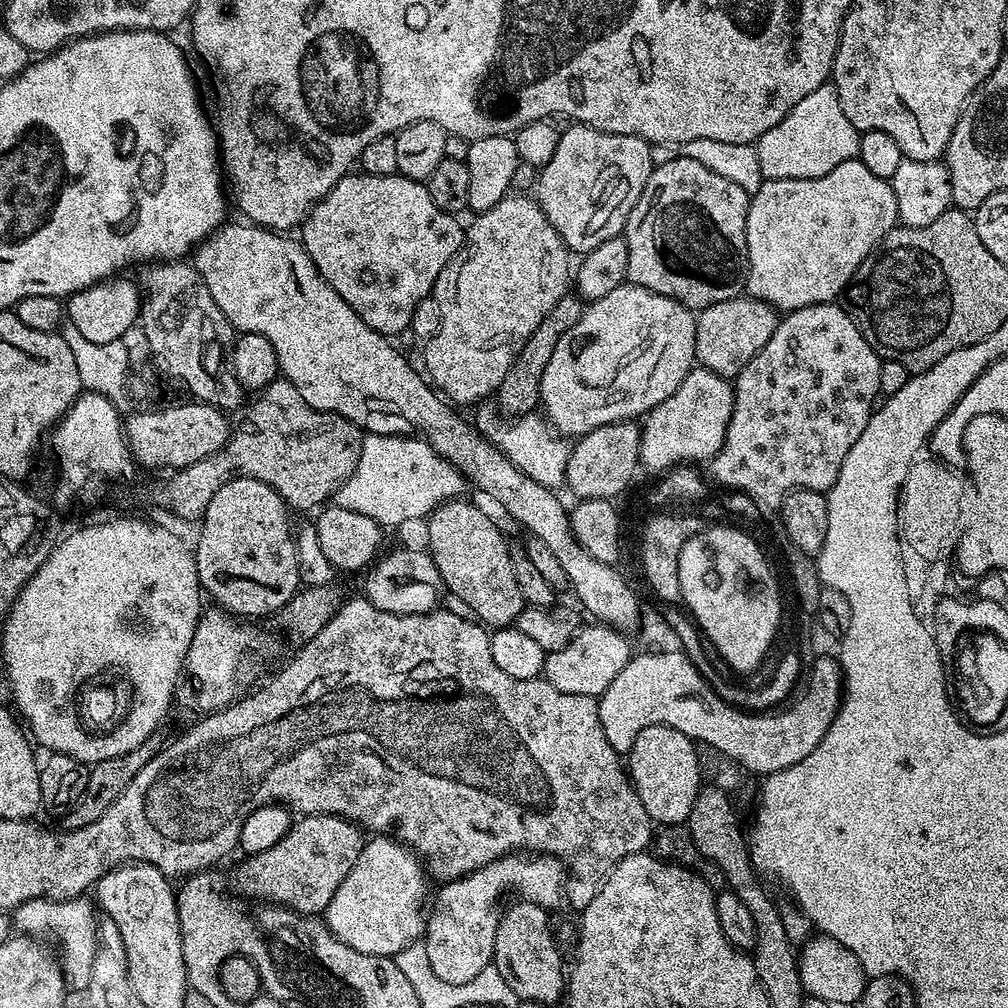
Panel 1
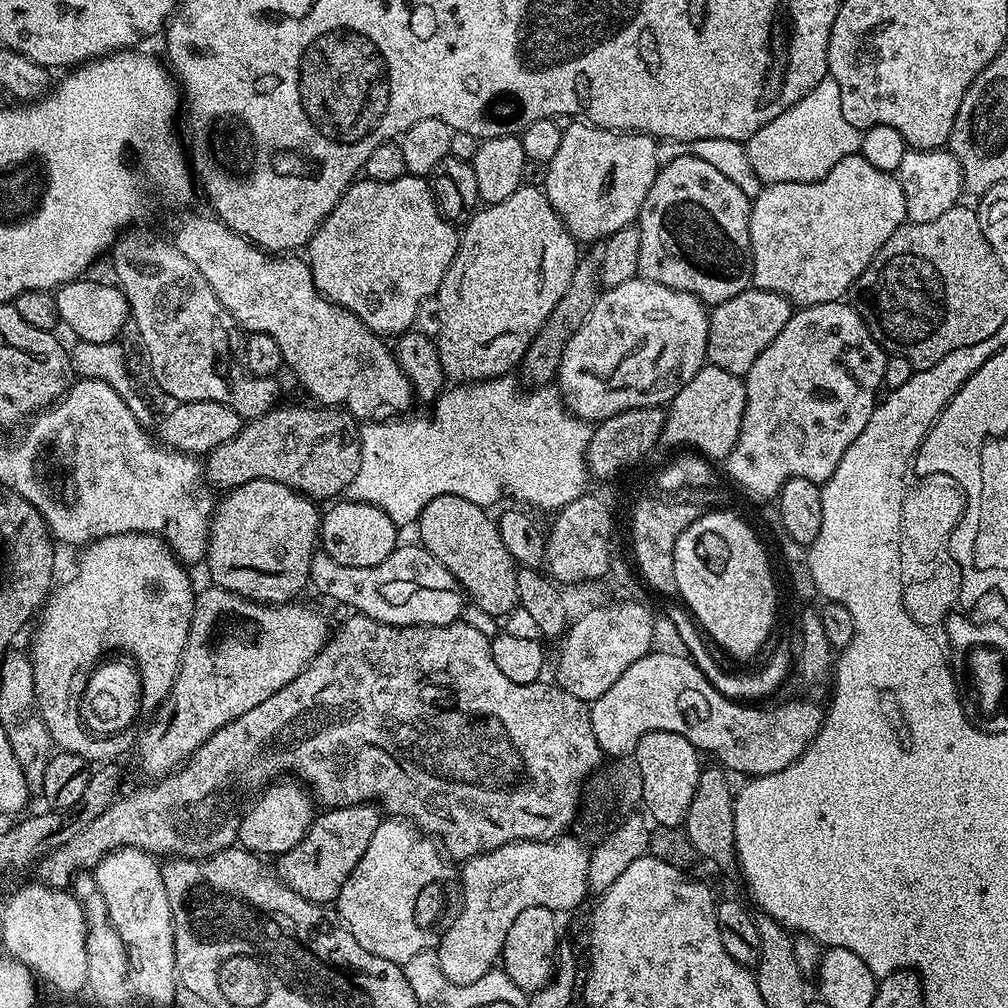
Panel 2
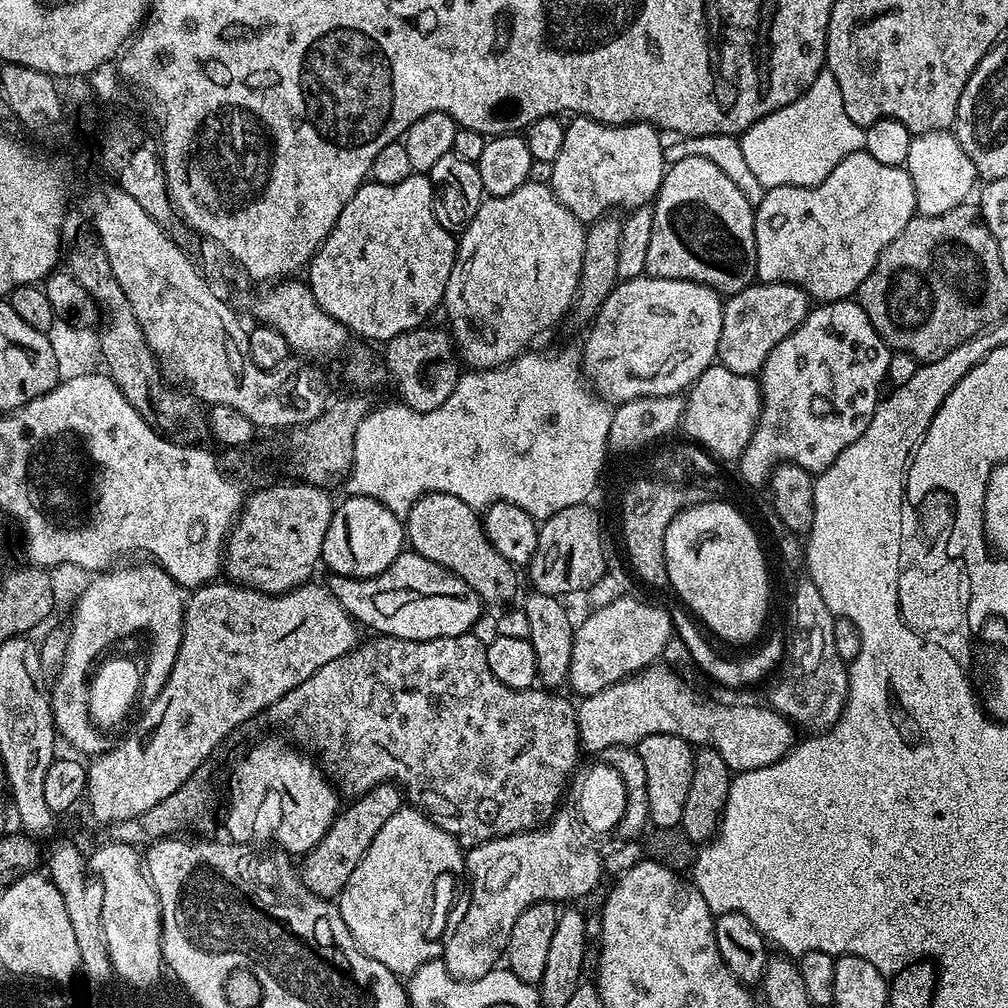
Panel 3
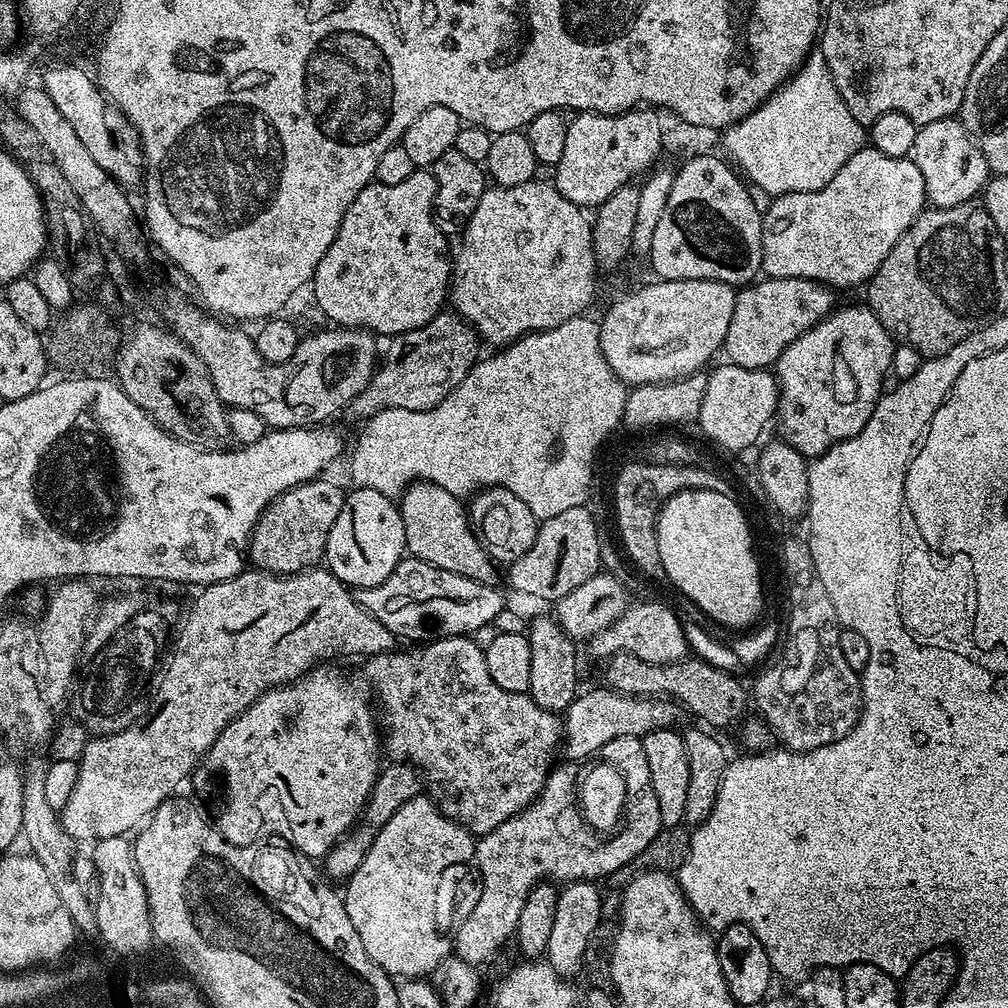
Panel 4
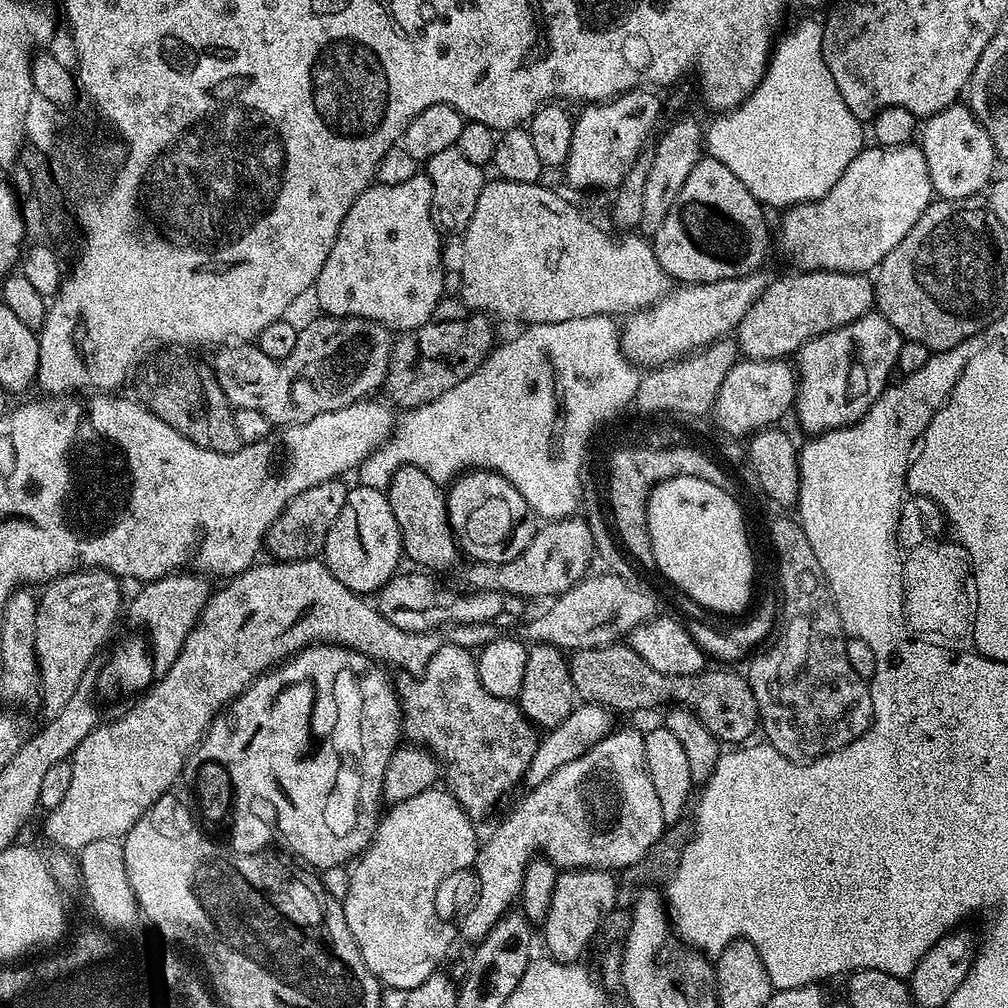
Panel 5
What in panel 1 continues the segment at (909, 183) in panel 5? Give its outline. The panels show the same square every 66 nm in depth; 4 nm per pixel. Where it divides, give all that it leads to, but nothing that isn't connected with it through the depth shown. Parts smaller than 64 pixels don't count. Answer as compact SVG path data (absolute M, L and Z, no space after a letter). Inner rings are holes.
M858 158L842 162L842 166L830 170L830 174L826 174L817 180L765 180L756 192L751 193L748 201L748 217L746 218L746 242L748 243L747 295L751 296L753 300L766 302L769 306L784 314L815 304L831 304L852 281L852 276L858 270L858 266L862 266L862 262L875 250L882 237L891 228L897 227L897 224L896 199L891 183L878 178L878 174L870 174L870 170L866 170L866 166L862 166L862 162Z

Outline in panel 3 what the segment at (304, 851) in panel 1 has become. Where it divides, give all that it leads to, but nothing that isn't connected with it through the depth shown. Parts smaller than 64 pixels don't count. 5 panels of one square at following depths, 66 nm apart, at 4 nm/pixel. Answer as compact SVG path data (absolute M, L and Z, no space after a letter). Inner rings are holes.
M395 783L379 784L349 804L352 804L349 808L347 805L337 812L328 833L311 850L303 853L301 860L304 861L299 861L298 871L301 880L318 896L339 897L350 874L354 874L354 866L358 866L370 842L374 842L374 834L378 834L378 830L382 830L382 826L390 822L392 815L402 807L402 792Z

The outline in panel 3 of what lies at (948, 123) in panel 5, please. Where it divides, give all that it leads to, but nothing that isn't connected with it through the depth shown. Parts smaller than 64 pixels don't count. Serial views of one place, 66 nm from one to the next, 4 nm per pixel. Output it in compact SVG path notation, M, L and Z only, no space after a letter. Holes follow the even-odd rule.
M948 130L913 135L906 167L910 182L914 182L916 211L922 216L937 216L946 214L946 210L954 210L971 197L968 195L971 194L972 187L974 192L978 184L970 154L962 150L958 138Z

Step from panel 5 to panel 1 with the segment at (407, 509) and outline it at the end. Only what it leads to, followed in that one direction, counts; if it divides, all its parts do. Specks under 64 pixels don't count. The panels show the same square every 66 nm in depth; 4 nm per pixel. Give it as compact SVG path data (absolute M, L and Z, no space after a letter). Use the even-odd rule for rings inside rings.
M464 498L441 504L427 517L427 524L426 551L438 570L441 585L447 591L449 588L481 625L492 630L515 625L526 605L512 569L510 544L504 541L499 526L478 505L467 504Z

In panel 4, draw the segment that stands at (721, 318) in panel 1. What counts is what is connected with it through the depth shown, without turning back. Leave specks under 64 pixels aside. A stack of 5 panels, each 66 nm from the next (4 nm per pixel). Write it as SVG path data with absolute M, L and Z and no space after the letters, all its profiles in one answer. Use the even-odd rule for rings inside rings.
M769 276L741 287L736 293L730 330L726 330L723 355L728 355L725 357L731 363L743 368L771 369L794 338L806 334L806 330L826 319L828 313L837 307L836 296L837 293L827 284L802 278Z

